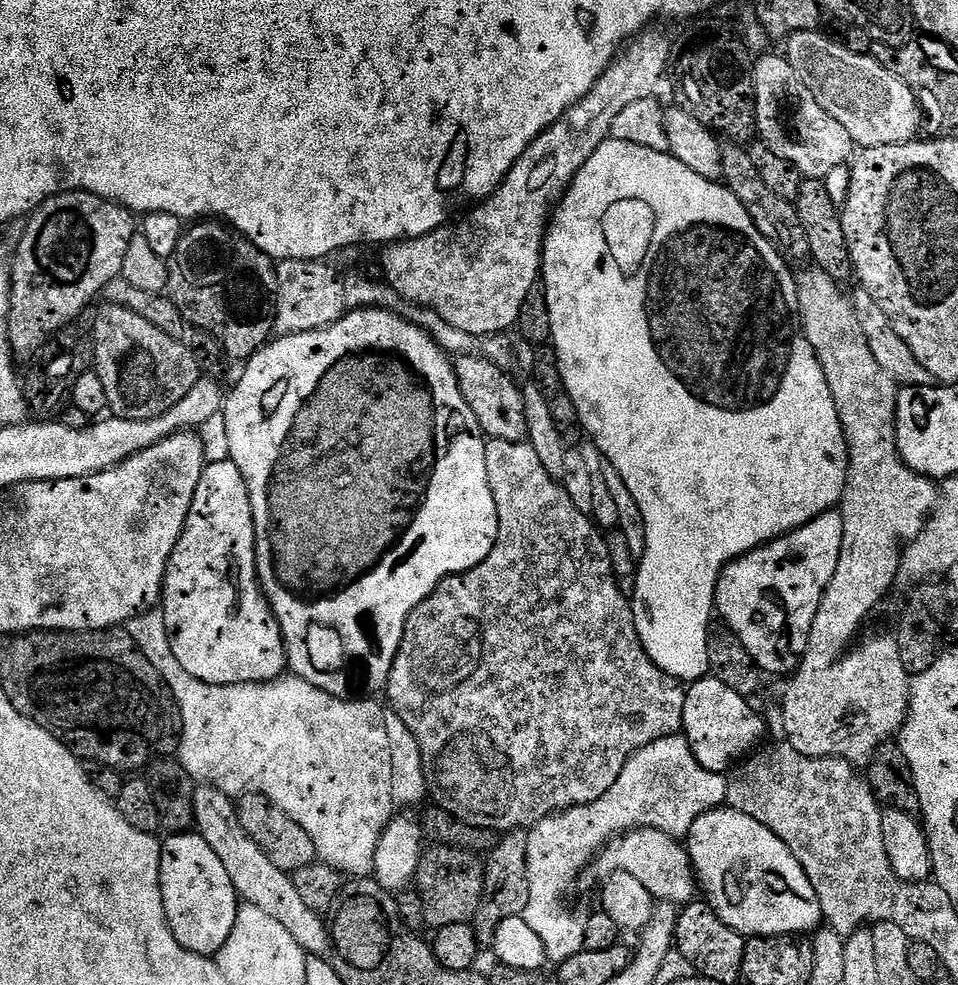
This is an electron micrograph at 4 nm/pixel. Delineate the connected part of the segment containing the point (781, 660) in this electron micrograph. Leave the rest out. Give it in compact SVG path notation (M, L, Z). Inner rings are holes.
M781 536L778 540L739 556L732 563L725 566L720 573L720 581L716 584L715 611L728 623L731 635L737 644L748 654L748 659L761 673L783 678L789 673L792 665L797 664L798 658L804 655L808 648L808 635L814 626L812 616L812 600L808 596L800 596L800 584L808 588L812 580L820 580L820 576L800 576L800 568L808 568L808 564L800 564L800 536Z

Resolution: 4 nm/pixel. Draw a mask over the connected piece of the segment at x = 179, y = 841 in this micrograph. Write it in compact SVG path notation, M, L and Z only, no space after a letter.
M195 831L183 832L169 835L165 839L169 840L165 844L163 841L158 848L158 886L162 890L164 913L174 938L186 951L212 958L222 950L222 946L226 946L226 940L234 930L238 907L237 892L231 884L230 874L215 854L215 847L208 845Z

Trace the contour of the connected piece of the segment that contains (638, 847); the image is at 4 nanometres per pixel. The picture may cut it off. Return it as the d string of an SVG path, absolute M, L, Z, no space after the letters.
M642 827L635 828L632 831L625 832L611 846L604 848L602 852L605 857L604 864L608 870L625 872L627 876L632 876L640 882L644 889L652 895L653 901L660 902L665 900L668 904L683 906L693 903L697 895L698 885L692 870L692 859L688 856L688 849L683 843L680 844L668 832L663 832L663 827Z

